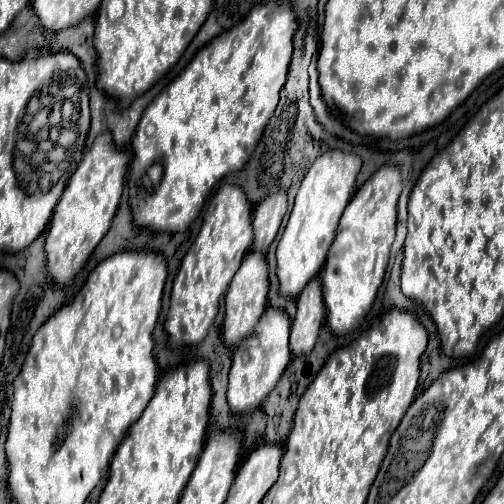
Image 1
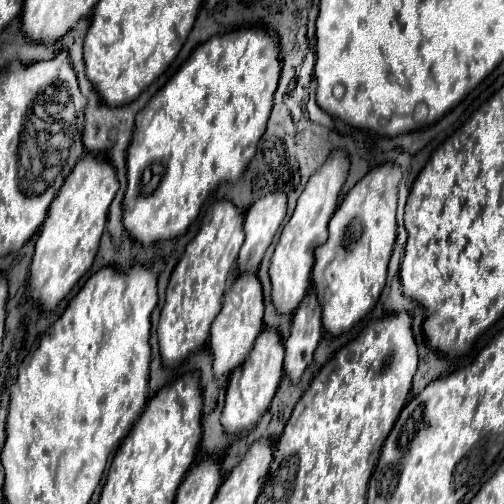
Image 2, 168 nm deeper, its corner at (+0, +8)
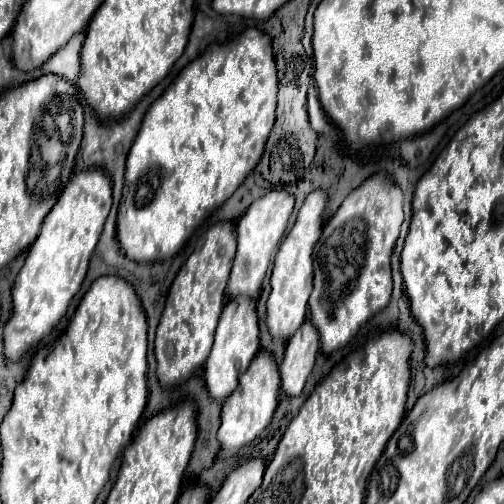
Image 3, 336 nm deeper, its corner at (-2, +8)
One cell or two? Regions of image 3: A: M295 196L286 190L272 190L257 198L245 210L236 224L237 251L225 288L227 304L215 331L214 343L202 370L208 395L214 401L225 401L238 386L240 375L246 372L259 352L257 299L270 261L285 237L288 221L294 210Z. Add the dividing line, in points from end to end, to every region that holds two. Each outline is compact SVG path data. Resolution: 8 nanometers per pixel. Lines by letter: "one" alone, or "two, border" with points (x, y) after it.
A: two, border (256, 299), (237, 297), (227, 301)

